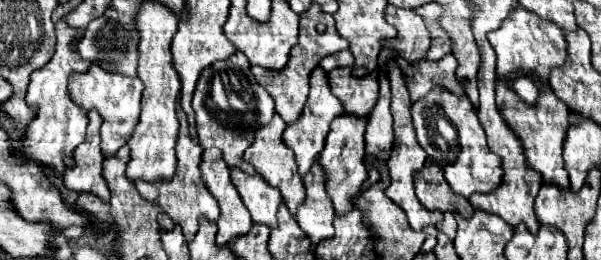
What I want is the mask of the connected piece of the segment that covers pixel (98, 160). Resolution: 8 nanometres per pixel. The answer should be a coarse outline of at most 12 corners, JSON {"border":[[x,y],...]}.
{"border":[[88,112],[86,140],[74,150],[64,186],[108,202],[102,178],[100,114]]}

